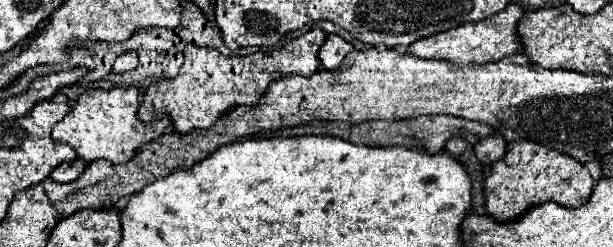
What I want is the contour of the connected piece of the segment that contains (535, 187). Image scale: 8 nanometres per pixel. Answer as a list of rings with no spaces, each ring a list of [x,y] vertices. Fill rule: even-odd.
[[[530,140],[510,142],[506,146],[504,158],[490,166],[490,172],[484,180],[484,198],[488,214],[498,222],[510,222],[520,218],[526,210],[540,206],[544,202],[556,202],[566,208],[578,208],[590,200],[592,194],[592,176],[590,172],[570,156],[534,144]]]

